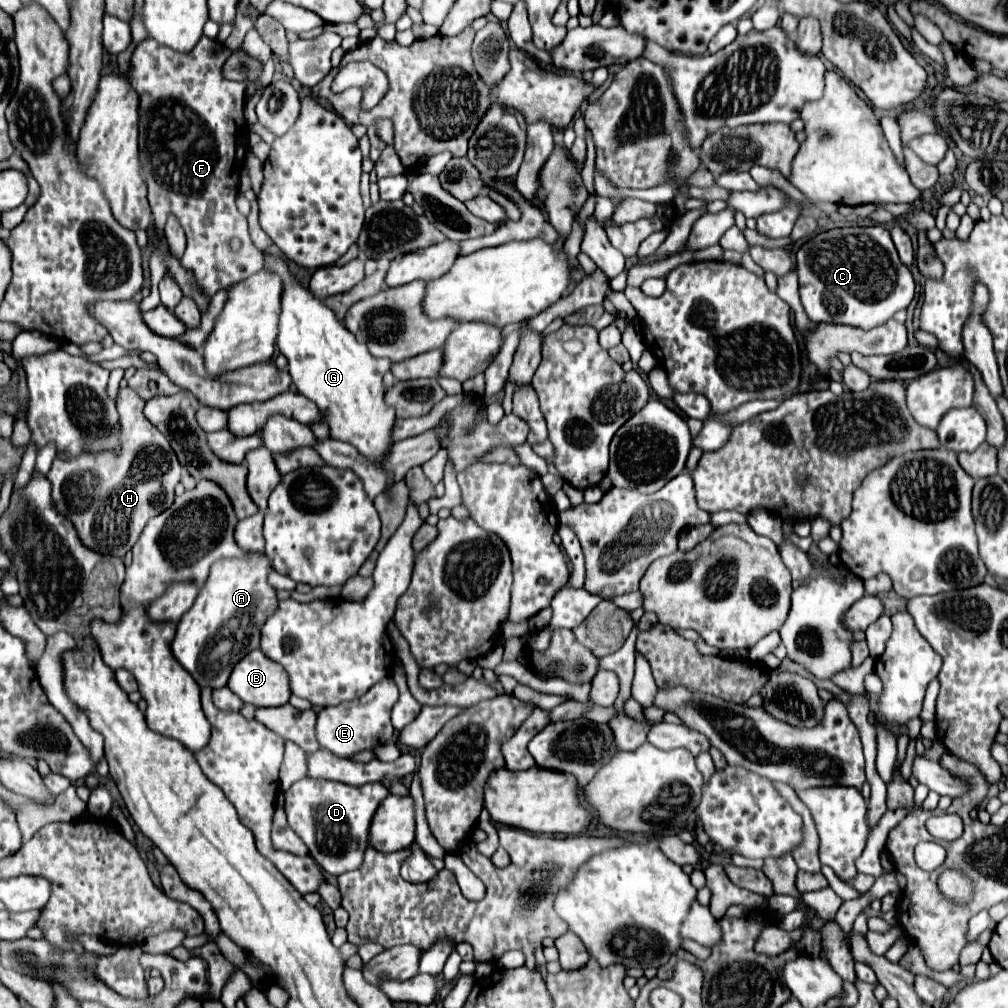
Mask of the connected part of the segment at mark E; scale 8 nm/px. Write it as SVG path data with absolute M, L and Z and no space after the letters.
M384 678L378 684L374 684L362 698L356 698L352 702L344 702L338 706L328 706L318 712L318 722L316 722L316 736L322 748L330 750L336 756L350 758L360 750L372 750L378 746L378 734L380 734L380 744L386 744L394 728L390 724L390 710L398 700L398 688L392 678Z

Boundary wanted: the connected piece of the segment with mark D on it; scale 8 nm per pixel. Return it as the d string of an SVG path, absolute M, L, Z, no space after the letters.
M302 778L286 792L286 814L290 828L304 840L316 864L332 876L356 870L368 848L368 828L376 806L388 796L380 782L348 786L342 782L324 782L320 778Z

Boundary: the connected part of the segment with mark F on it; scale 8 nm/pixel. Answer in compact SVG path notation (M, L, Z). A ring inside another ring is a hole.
M202 36L188 54L168 50L168 46L160 46L156 40L148 38L136 46L130 62L130 82L140 96L140 164L148 184L148 202L154 222L162 228L168 214L178 216L188 238L182 266L196 274L198 286L208 296L242 282L264 266L264 254L252 244L246 216L238 212L234 202L248 148L248 126L244 118L246 82L232 82L222 76L226 58L228 48L206 36ZM232 238L242 242L240 250L232 250Z

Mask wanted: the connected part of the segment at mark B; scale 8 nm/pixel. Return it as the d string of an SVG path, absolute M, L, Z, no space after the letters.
M252 650L234 666L228 688L254 706L282 706L292 694L284 668L266 658L262 650Z

